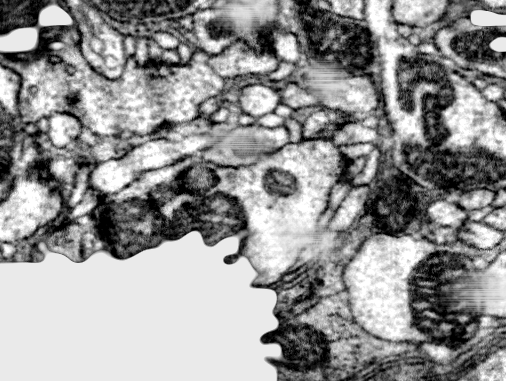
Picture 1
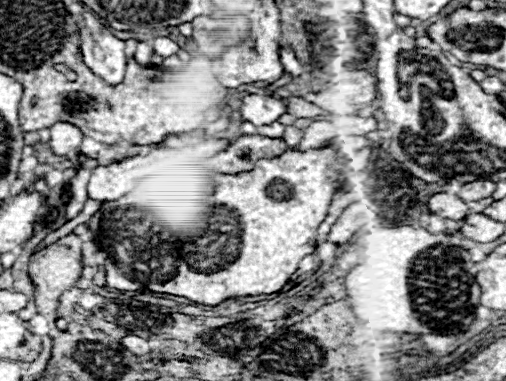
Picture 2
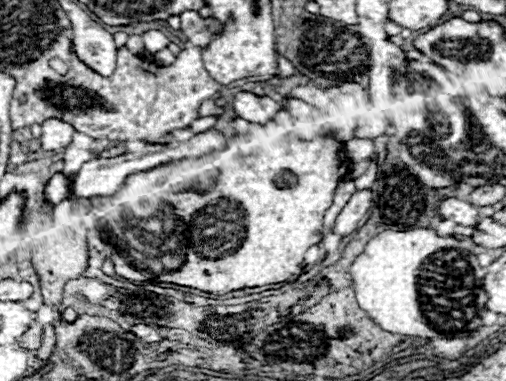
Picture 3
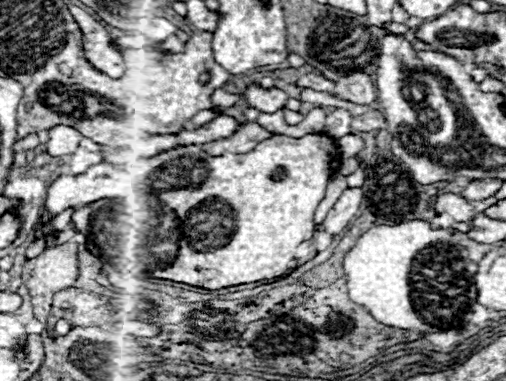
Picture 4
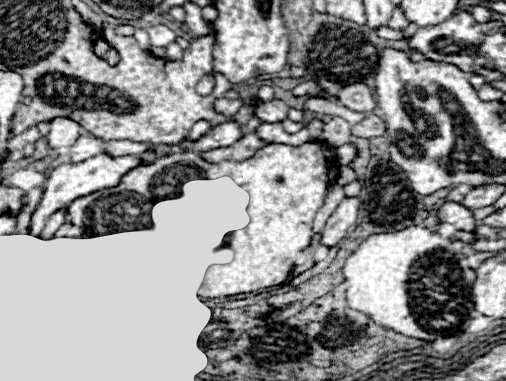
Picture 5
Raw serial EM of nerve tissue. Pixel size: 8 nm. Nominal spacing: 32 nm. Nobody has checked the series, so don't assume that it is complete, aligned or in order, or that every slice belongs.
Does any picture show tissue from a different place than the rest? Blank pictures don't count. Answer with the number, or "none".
none

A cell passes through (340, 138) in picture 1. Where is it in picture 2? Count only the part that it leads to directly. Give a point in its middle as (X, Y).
(355, 125)

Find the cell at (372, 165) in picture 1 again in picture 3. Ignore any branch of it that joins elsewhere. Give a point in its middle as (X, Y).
(367, 181)

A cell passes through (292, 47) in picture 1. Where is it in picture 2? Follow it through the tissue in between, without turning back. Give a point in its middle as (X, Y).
(291, 63)

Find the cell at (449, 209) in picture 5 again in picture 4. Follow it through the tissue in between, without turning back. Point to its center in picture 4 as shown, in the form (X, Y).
(454, 205)

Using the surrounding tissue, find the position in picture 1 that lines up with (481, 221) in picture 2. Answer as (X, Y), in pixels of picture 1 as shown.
(482, 229)

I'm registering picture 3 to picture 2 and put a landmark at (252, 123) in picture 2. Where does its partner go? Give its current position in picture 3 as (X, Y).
(243, 119)

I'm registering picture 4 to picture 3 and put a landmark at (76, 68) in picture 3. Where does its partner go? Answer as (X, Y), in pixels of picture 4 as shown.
(83, 73)

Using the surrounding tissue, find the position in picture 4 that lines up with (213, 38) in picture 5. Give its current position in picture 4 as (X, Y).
(214, 30)

